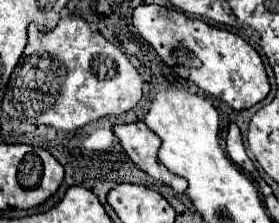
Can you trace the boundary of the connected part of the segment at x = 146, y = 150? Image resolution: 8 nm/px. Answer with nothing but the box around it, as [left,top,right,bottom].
[113,121,187,193]

